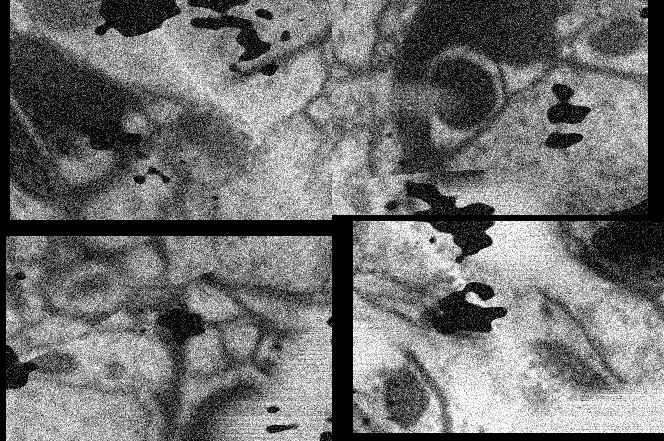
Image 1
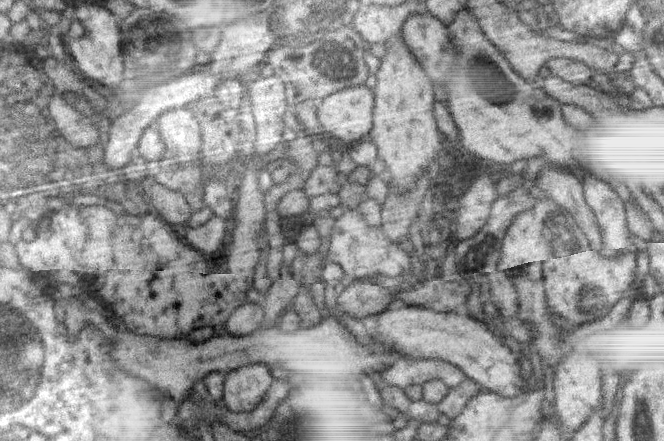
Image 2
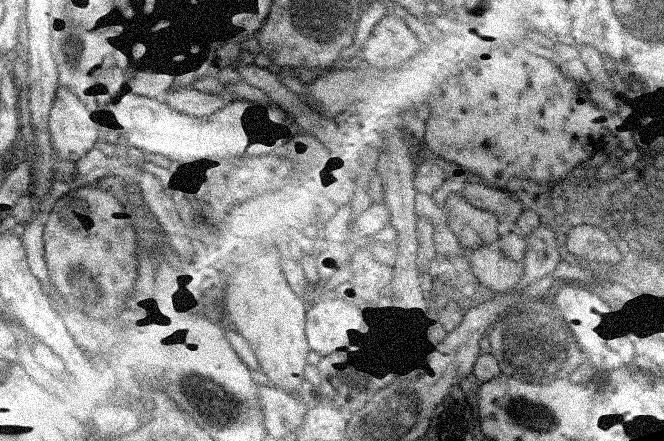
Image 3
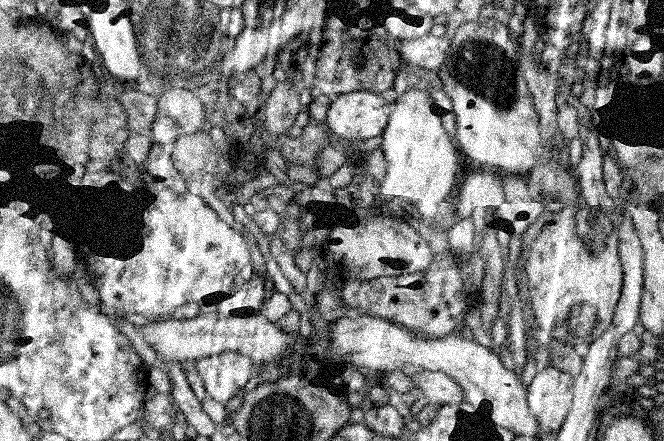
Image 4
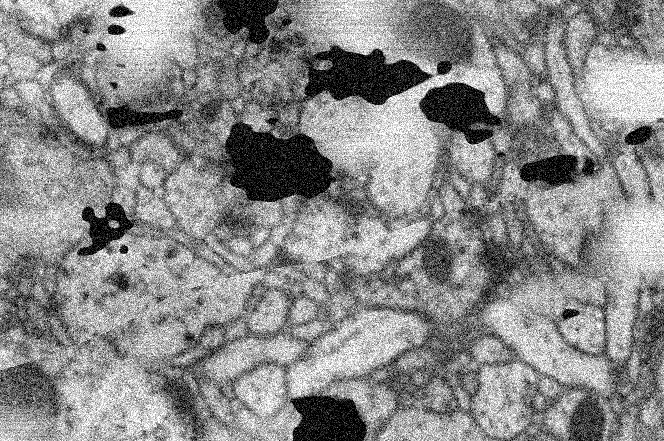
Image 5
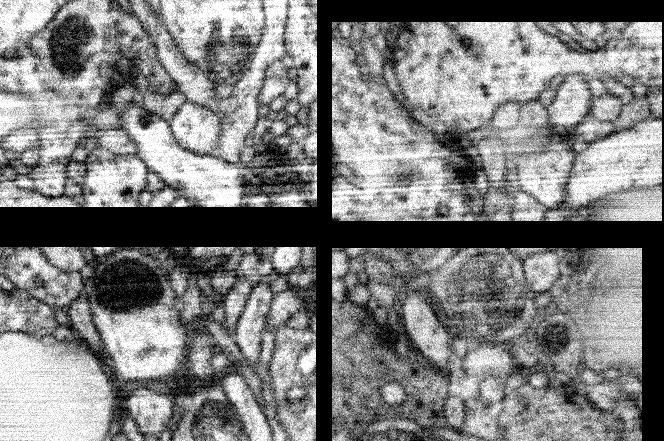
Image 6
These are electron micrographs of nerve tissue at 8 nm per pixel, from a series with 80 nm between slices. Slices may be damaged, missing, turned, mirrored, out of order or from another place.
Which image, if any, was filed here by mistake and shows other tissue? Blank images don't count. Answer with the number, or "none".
1

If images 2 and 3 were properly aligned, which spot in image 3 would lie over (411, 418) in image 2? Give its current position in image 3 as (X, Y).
(220, 51)

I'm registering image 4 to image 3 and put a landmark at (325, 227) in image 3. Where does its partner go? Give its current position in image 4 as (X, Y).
(370, 210)

